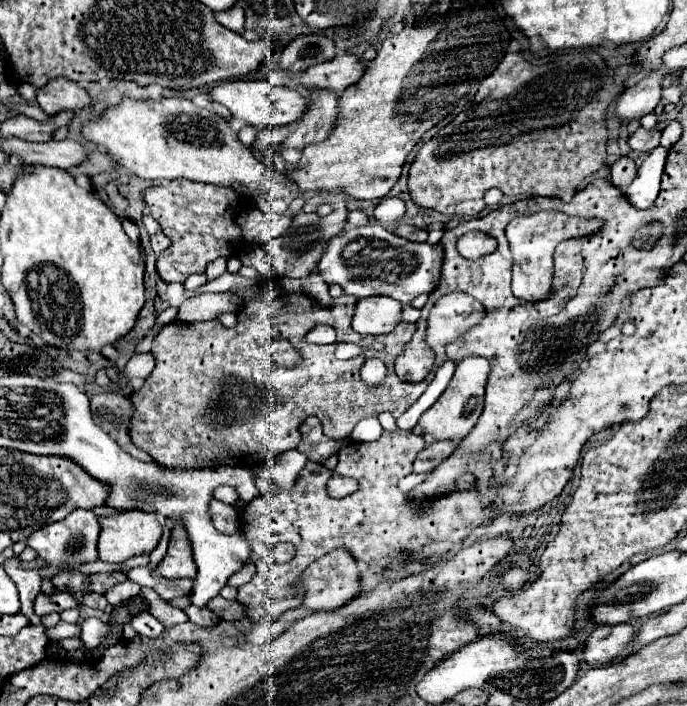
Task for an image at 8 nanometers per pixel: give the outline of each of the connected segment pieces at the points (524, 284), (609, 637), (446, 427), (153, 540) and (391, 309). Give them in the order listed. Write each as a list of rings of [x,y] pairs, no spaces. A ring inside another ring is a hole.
[[[545,210],[529,216],[517,216],[507,226],[507,240],[513,254],[513,294],[525,302],[539,302],[547,300],[553,286],[553,252],[555,246],[569,238],[583,238],[591,236],[601,230],[603,222],[595,218],[581,218],[581,216],[567,216],[559,210]]]
[[[617,624],[617,626],[597,626],[585,640],[583,658],[589,666],[601,666],[617,656],[627,648],[627,644],[635,638],[635,628],[631,624]]]
[[[467,356],[457,364],[457,370],[445,388],[445,392],[439,396],[439,400],[421,416],[419,424],[423,426],[423,434],[431,440],[447,440],[447,438],[463,438],[471,432],[471,428],[477,424],[477,418],[483,410],[485,400],[485,384],[489,378],[489,362],[481,356]]]
[[[139,510],[121,512],[115,516],[97,516],[97,520],[101,526],[101,536],[97,540],[99,560],[111,562],[111,564],[121,564],[131,556],[153,552],[153,548],[159,544],[159,538],[163,534],[163,528],[157,522],[155,514],[141,514]]]
[[[387,296],[363,298],[357,302],[357,308],[355,308],[353,330],[365,336],[389,334],[401,322],[401,310],[403,310],[403,304]]]

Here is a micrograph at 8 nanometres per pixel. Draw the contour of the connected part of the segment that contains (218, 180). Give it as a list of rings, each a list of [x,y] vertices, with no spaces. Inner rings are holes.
[[[123,98],[121,104],[105,108],[105,112],[83,126],[83,138],[103,146],[105,152],[113,158],[113,162],[127,172],[145,178],[145,180],[175,180],[185,178],[193,182],[207,182],[217,186],[231,186],[231,182],[241,182],[247,186],[251,196],[267,196],[267,198],[299,198],[301,192],[297,184],[291,182],[283,174],[271,172],[263,162],[257,162],[253,154],[239,142],[237,134],[231,130],[229,122],[219,118],[217,114],[197,108],[191,100],[185,98],[161,98],[161,100],[133,100]]]

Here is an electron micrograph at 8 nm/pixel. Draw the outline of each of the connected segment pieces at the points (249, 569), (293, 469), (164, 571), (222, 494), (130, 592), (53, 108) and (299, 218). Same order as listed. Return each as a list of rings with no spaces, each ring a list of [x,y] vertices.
[[[249,562],[249,564],[245,564],[241,570],[237,570],[237,572],[231,576],[229,584],[231,584],[233,588],[239,588],[241,584],[247,584],[247,582],[253,578],[253,574],[255,574],[255,564]]]
[[[291,450],[291,452],[285,452],[281,454],[275,464],[271,466],[271,478],[275,480],[277,486],[281,488],[286,488],[286,490],[291,490],[295,484],[295,478],[297,474],[301,472],[301,468],[305,466],[307,458],[305,454],[301,454],[299,450]]]
[[[173,526],[169,548],[165,558],[157,566],[159,576],[165,578],[195,578],[197,568],[193,566],[193,554],[189,550],[189,540],[185,538],[185,530],[181,526]]]
[[[221,486],[221,488],[217,488],[217,494],[215,494],[215,498],[217,500],[221,500],[221,502],[225,502],[225,504],[237,504],[239,502],[239,494],[237,494],[237,490],[233,490],[231,486]]]
[[[125,580],[125,582],[115,584],[113,588],[109,588],[109,590],[105,592],[105,598],[107,598],[107,602],[109,602],[111,606],[117,606],[117,604],[121,604],[123,600],[129,600],[129,598],[137,596],[139,592],[141,592],[141,586],[139,586],[139,584],[131,582],[131,580]]]
[[[55,78],[37,90],[37,104],[45,114],[53,116],[61,110],[79,110],[89,106],[89,94],[71,80]]]
[[[339,208],[327,216],[319,216],[317,212],[299,212],[293,216],[291,228],[279,236],[273,238],[269,244],[273,244],[273,264],[277,268],[277,274],[281,278],[305,278],[311,272],[317,270],[317,264],[327,248],[327,242],[333,236],[343,234],[347,222],[347,208]]]

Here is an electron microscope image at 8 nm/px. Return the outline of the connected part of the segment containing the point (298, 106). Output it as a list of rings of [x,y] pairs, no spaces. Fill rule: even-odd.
[[[231,80],[223,82],[209,92],[209,100],[227,106],[233,118],[243,120],[249,126],[265,128],[265,126],[283,126],[295,122],[307,110],[307,98],[289,88],[275,88],[267,80]]]

